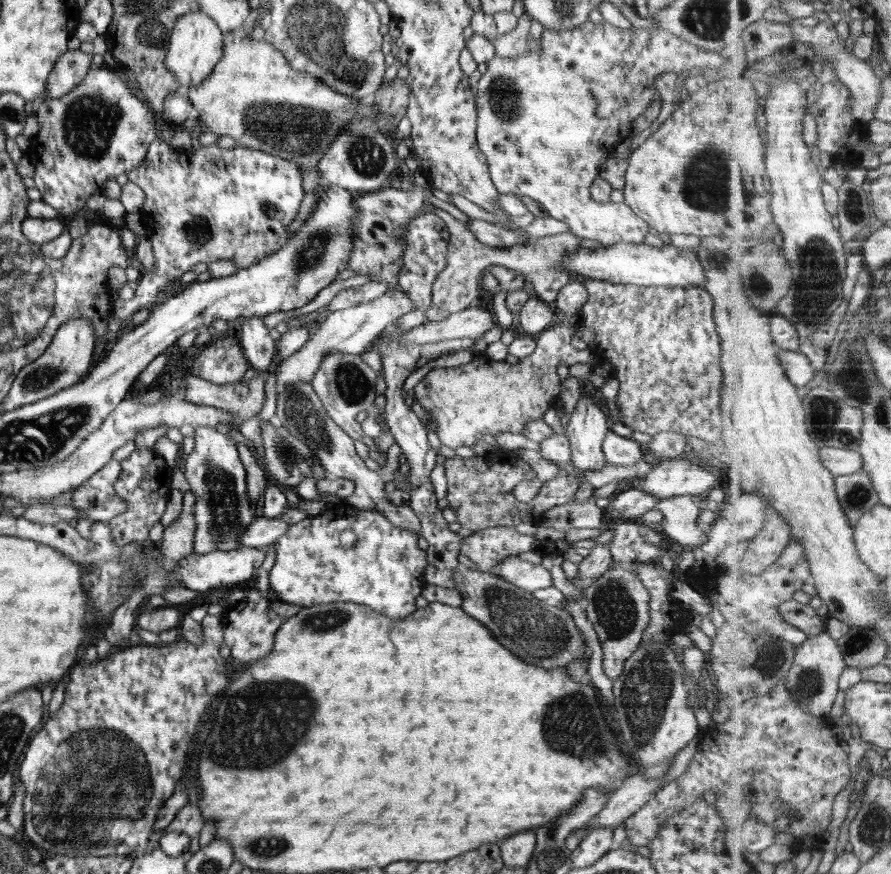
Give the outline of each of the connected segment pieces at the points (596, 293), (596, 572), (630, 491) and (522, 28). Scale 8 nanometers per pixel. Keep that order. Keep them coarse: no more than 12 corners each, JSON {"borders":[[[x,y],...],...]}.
{"borders":[[[584,280],[619,421],[719,444],[701,286]],[[595,545],[570,581],[582,591],[597,581],[613,558],[608,546]],[[640,487],[617,492],[605,506],[605,532],[618,519],[640,518],[657,498]],[[529,13],[493,40],[496,57],[528,53]]]}

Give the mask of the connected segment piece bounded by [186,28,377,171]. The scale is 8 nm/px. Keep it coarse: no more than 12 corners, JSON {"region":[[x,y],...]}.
{"region":[[243,28],[186,92],[242,147],[316,168],[374,103]]}

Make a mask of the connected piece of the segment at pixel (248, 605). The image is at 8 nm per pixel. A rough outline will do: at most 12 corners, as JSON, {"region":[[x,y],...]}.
{"region":[[254,586],[224,612],[224,640],[240,664],[272,652],[284,618]]}

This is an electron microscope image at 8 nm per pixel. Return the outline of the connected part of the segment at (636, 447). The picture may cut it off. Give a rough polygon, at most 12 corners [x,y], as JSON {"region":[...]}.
{"region":[[609,431],[602,443],[610,464],[643,460],[634,439]]}

